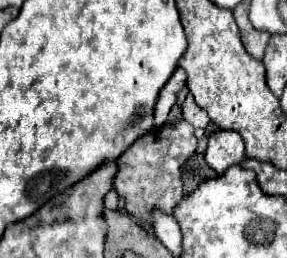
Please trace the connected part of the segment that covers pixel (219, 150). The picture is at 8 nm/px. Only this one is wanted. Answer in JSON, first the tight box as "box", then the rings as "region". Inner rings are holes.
{"box":[204,130,244,174],"region":[[[218,130],[208,138],[204,156],[210,168],[214,168],[218,174],[224,174],[224,170],[244,160],[244,142],[236,132]]]}

